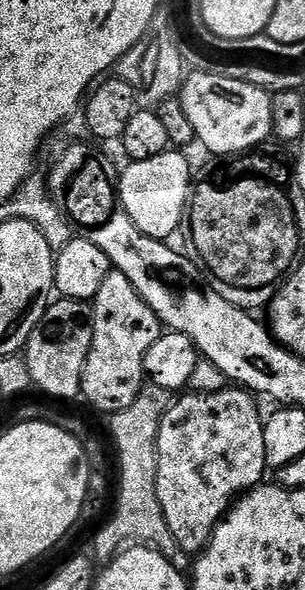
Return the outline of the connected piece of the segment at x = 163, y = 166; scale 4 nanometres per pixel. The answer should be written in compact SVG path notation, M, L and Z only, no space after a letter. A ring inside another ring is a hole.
M169 149L146 161L132 161L118 175L120 203L130 213L130 221L151 239L171 240L171 235L185 222L190 192L194 187L194 171L183 150Z

